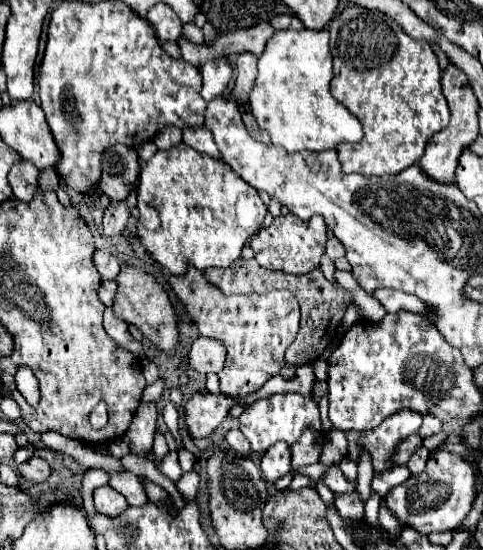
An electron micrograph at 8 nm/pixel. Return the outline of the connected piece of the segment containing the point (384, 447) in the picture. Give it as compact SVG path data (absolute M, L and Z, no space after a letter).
M399 411L381 423L375 431L347 431L347 457L359 463L361 453L371 455L375 473L387 471L393 467L391 459L397 451L397 445L409 435L417 433L421 427L421 415L415 411Z

